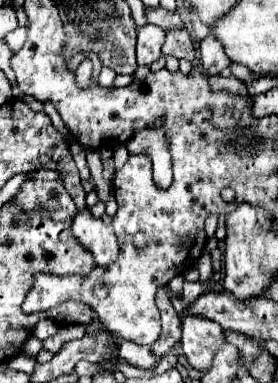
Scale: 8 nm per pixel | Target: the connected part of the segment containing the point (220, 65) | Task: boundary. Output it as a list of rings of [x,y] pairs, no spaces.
[[[205,37],[199,45],[199,51],[201,51],[203,69],[209,75],[219,75],[225,67],[231,65],[231,59],[225,55],[223,45],[217,43],[217,39],[213,39],[213,37]]]

